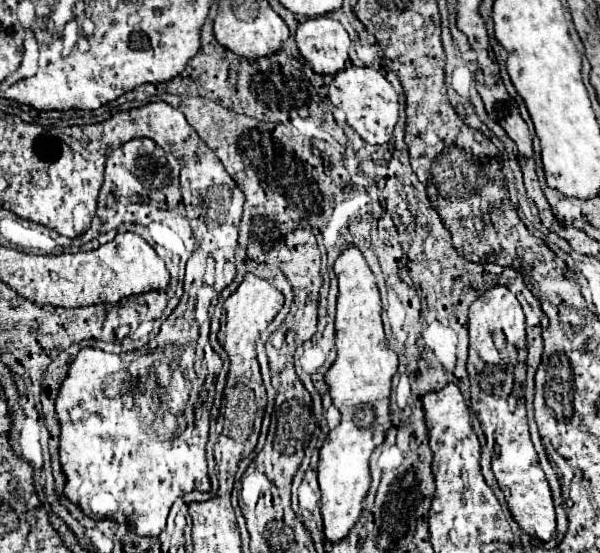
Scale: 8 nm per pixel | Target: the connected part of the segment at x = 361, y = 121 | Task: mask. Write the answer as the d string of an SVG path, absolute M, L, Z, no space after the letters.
M347 68L341 70L331 86L329 86L329 100L333 106L345 112L349 126L369 144L387 144L393 136L393 128L399 116L399 102L393 86L381 76L381 72L371 68Z

